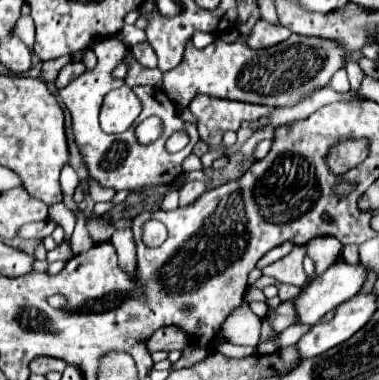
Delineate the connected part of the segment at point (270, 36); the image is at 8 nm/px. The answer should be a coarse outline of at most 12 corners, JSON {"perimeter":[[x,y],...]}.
{"perimeter":[[260,19],[248,47],[266,49],[286,41],[290,29]]}

